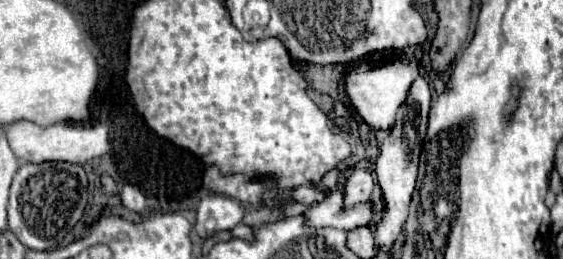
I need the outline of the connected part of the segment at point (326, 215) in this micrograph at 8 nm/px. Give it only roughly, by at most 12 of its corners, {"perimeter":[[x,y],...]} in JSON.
{"perimeter":[[343,193],[305,211],[305,225],[355,229],[373,221],[369,203],[343,209]]}

